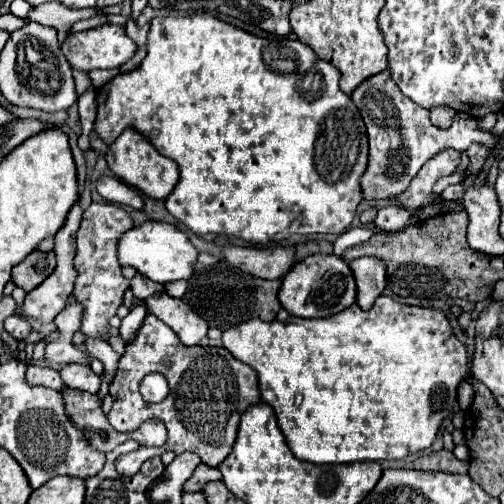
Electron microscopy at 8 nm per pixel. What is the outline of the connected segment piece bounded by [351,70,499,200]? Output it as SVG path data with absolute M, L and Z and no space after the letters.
M389 70L367 78L357 86L351 98L363 116L369 136L369 164L367 172L361 176L363 200L391 200L399 196L407 190L411 178L421 170L421 166L429 158L443 152L443 148L465 152L471 142L481 142L487 148L493 148L499 142L499 138L491 132L479 130L475 118L471 120L471 116L463 114L457 114L455 122L447 130L433 126L429 120L429 110L403 96L397 84L391 80Z

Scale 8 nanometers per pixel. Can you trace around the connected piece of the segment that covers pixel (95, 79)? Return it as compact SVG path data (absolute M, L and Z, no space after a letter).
M115 68L115 70L91 70L91 72L89 72L89 78L91 78L93 86L103 86L103 84L107 84L111 78L115 78L119 72L121 72L119 68Z

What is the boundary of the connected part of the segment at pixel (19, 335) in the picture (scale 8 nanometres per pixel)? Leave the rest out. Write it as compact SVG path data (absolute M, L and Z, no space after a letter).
M11 316L11 318L5 320L5 330L15 340L25 340L31 334L31 324L23 316Z

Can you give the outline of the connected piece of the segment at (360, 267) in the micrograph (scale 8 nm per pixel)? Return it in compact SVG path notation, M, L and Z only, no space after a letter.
M365 256L357 258L349 264L357 284L357 304L363 310L369 310L377 296L381 296L385 288L385 264L379 258Z

